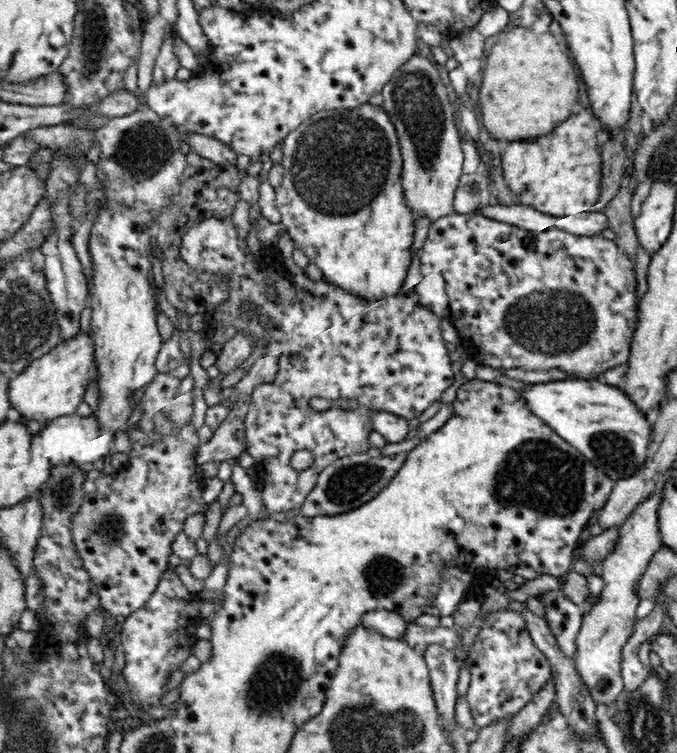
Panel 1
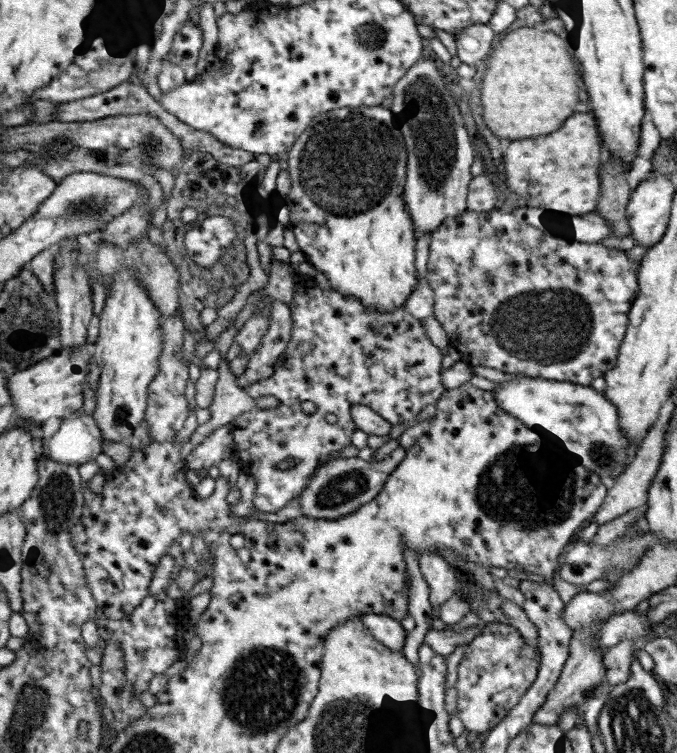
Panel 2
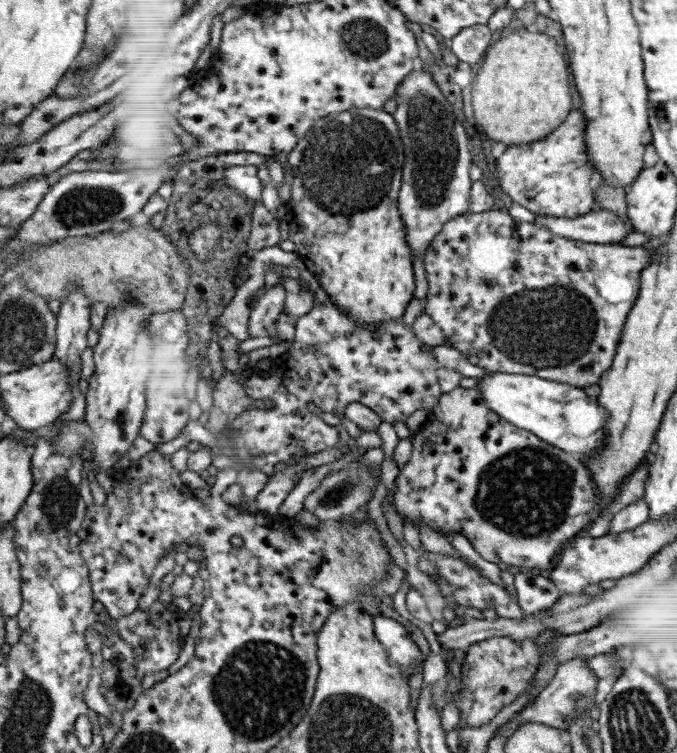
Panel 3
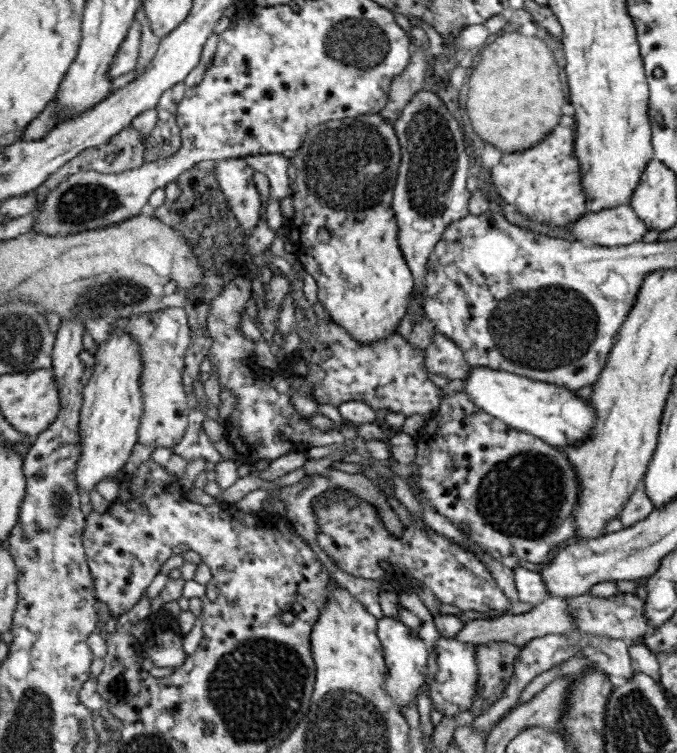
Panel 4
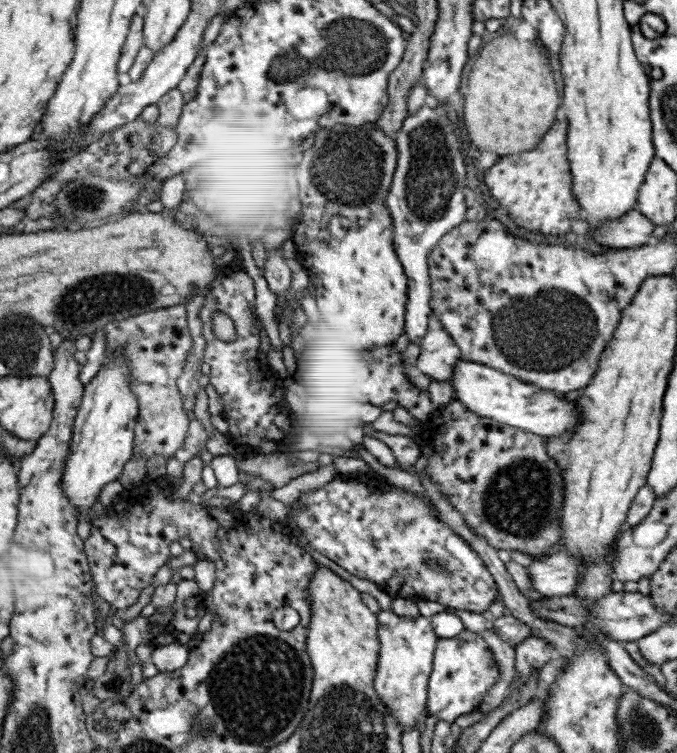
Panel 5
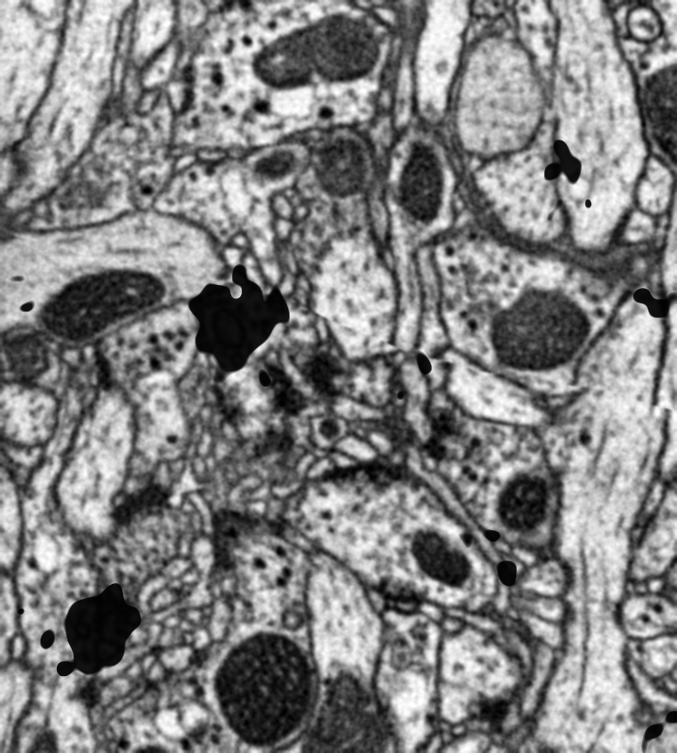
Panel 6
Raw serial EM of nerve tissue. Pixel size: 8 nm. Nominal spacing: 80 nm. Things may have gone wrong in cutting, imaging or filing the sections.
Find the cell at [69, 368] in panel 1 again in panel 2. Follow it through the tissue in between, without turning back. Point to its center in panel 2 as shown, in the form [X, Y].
[54, 388]

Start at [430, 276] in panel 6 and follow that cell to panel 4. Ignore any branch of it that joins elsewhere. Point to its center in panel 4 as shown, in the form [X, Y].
[443, 357]

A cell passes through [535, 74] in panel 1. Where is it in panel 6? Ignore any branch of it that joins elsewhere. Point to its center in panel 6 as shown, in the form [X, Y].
[499, 104]

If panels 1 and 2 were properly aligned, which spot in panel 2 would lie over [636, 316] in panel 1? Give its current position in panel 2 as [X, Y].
[628, 320]

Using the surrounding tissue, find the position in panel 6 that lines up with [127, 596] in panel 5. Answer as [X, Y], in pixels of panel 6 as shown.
[134, 598]

